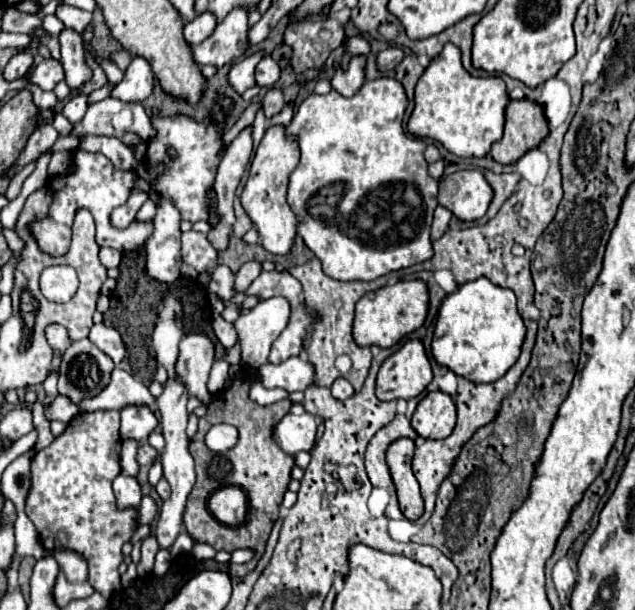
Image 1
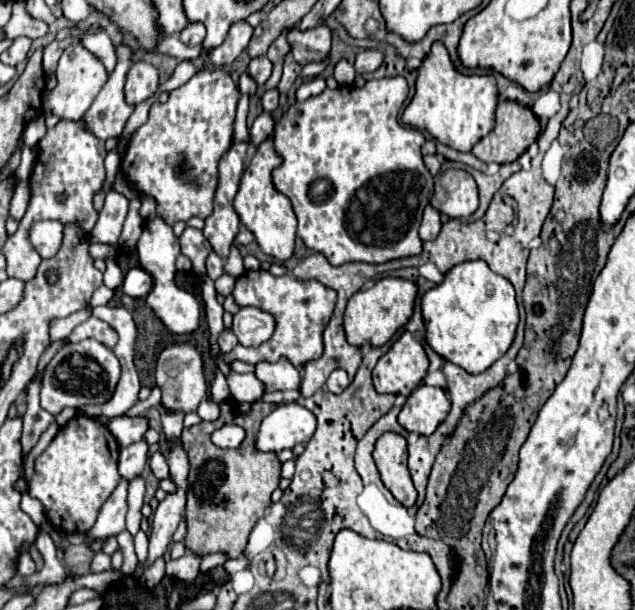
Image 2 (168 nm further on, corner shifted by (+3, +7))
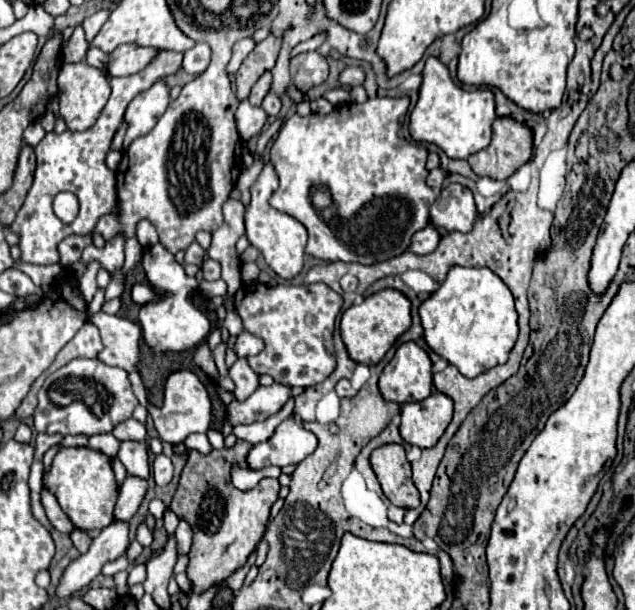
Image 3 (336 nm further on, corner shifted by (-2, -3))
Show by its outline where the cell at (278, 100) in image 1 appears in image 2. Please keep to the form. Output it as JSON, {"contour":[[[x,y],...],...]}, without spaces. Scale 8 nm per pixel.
{"contour":[[[274,88],[274,90],[266,90],[264,96],[260,98],[260,102],[262,102],[264,112],[276,110],[276,106],[278,106],[278,90],[276,90],[276,88]]]}

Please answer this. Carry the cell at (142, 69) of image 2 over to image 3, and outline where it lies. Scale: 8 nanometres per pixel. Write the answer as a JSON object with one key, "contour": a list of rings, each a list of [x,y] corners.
{"contour":[[[157,80],[149,90],[141,92],[131,100],[125,112],[125,122],[129,122],[125,142],[123,142],[123,152],[129,148],[129,144],[149,132],[169,106],[169,88],[165,86],[163,80]]]}

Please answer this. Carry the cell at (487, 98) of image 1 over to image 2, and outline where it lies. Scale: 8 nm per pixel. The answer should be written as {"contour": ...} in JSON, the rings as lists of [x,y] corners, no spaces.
{"contour":[[[434,42],[430,54],[422,60],[418,68],[416,94],[402,114],[402,122],[426,130],[438,142],[460,150],[470,152],[472,146],[482,140],[494,128],[494,110],[498,104],[498,90],[494,76],[464,76],[460,74],[448,56],[448,50]]]}

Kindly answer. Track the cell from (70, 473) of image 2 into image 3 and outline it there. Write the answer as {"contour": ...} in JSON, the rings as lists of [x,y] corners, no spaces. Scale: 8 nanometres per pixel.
{"contour":[[[61,448],[53,458],[51,470],[45,474],[47,488],[55,494],[61,510],[69,516],[75,528],[103,530],[113,522],[113,508],[119,496],[119,484],[115,480],[111,458],[93,448]]]}

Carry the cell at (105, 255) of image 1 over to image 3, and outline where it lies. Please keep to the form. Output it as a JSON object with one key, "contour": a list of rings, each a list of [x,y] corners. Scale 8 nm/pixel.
{"contour":[[[93,260],[93,262],[89,262],[87,264],[87,270],[85,270],[85,274],[79,278],[79,288],[81,288],[81,292],[83,292],[83,296],[85,296],[85,300],[89,302],[91,298],[93,298],[93,294],[97,292],[97,282],[95,282],[95,274],[97,274],[97,270],[101,268],[101,264],[97,264],[97,260]]]}

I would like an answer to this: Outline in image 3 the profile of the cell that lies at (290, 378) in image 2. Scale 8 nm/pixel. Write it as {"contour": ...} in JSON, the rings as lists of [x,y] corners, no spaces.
{"contour":[[[273,382],[271,386],[259,386],[257,392],[253,392],[253,396],[249,396],[249,400],[241,402],[241,404],[229,404],[227,406],[227,416],[231,418],[231,424],[249,424],[249,422],[257,422],[257,420],[265,420],[271,414],[279,412],[279,408],[293,398],[293,390],[291,386]]]}

